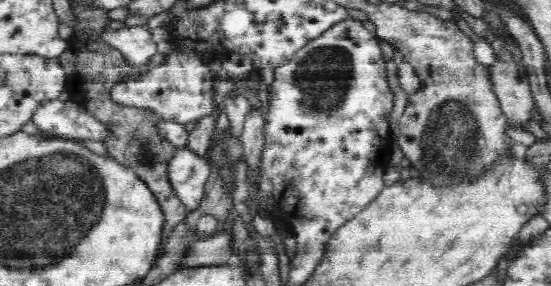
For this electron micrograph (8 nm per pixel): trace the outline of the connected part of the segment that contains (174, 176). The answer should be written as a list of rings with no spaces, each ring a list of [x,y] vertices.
[[[187,145],[178,147],[176,155],[170,160],[170,185],[189,212],[202,203],[210,172],[211,163],[208,159],[192,153]]]

